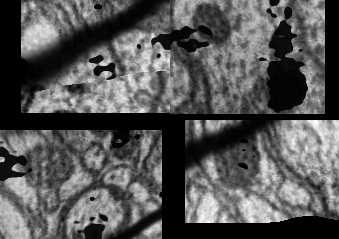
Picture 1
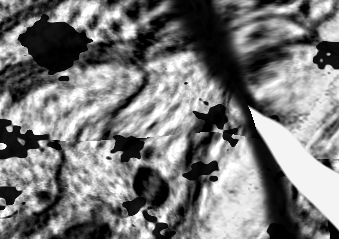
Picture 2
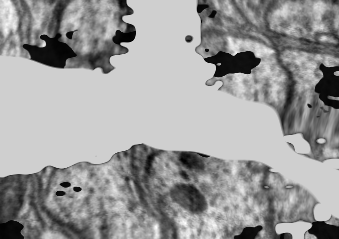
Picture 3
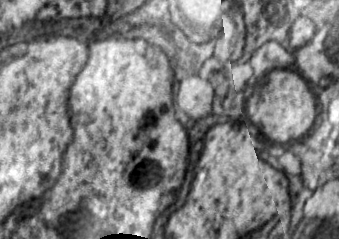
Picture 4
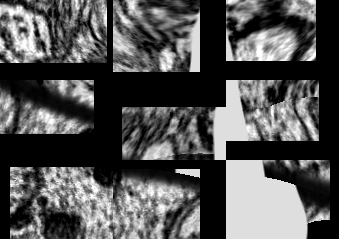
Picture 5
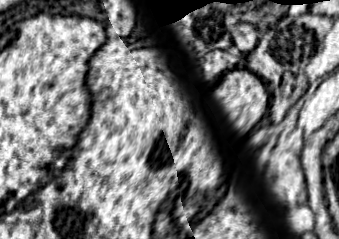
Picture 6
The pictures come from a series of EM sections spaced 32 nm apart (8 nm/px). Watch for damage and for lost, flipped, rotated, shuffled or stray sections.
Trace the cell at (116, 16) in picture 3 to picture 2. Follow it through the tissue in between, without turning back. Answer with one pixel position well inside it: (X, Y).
(308, 79)

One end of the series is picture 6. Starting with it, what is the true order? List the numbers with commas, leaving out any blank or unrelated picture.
6, 5, 1, 3, 2, 4

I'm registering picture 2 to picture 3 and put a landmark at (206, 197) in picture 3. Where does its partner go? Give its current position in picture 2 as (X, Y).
(130, 177)

